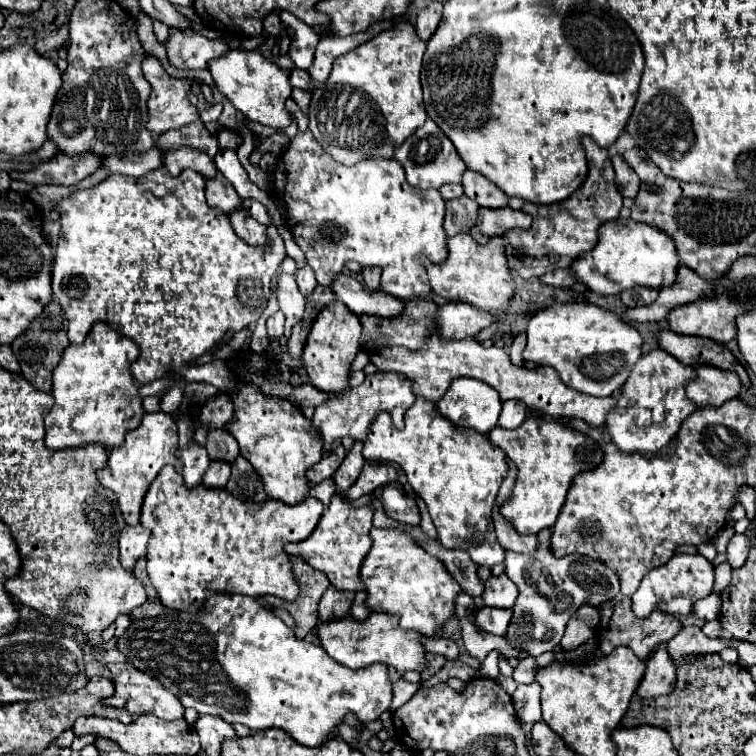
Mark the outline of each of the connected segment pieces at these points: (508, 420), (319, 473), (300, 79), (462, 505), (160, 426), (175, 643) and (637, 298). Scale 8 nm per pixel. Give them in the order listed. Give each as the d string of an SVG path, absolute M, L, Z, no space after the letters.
M510 400L502 404L498 424L504 428L518 428L524 422L524 418L526 418L526 404L518 400Z
M330 454L330 456L322 458L318 464L314 464L314 466L306 472L306 476L308 476L308 480L310 480L312 484L318 484L318 482L330 478L330 476L336 472L338 466L340 466L340 458L338 458L336 454Z
M292 70L290 72L290 84L294 86L294 88L300 88L300 90L306 90L306 92L310 92L310 74L308 72L304 72L304 70Z
M418 398L414 406L406 412L406 426L398 430L392 424L390 414L382 412L378 418L372 422L368 438L364 440L362 454L368 462L394 462L398 464L414 492L426 502L428 512L432 516L432 522L438 530L438 542L446 548L458 548L464 550L476 564L492 568L494 564L504 562L504 550L498 546L496 534L494 534L494 524L492 524L492 506L498 494L498 488L502 480L508 474L508 464L506 464L506 454L502 448L494 446L486 434L478 434L476 430L466 430L458 428L446 418L442 418L436 410L436 404L424 398Z
M164 412L144 414L142 426L128 432L124 444L118 448L112 448L108 452L108 464L104 470L98 470L98 480L102 482L102 486L110 488L116 494L126 524L136 526L140 522L142 500L146 496L148 486L162 470L162 466L174 464L176 470L182 470L182 466L180 466L182 462L176 458L176 452L178 452L176 422L170 414L164 414Z
M212 594L198 614L170 610L158 618L138 620L130 626L130 638L118 638L118 650L138 670L150 674L174 692L184 708L194 708L198 714L220 716L228 724L244 724L252 730L282 728L302 746L320 746L326 742L350 712L360 722L376 720L390 708L392 700L392 684L386 666L366 666L362 670L338 666L334 658L326 658L322 646L298 640L280 618L254 598L242 594Z
M632 288L622 292L622 302L628 308L636 308L636 306L646 306L650 302L654 302L658 298L658 290L654 288Z

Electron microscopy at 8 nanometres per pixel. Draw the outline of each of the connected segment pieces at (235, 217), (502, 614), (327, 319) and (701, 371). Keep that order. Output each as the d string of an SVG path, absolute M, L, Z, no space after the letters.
M238 210L236 214L230 214L230 222L234 232L250 246L266 246L266 226L256 222L254 218L248 218L246 210Z
M484 606L484 608L480 608L480 610L476 612L476 626L478 626L482 632L504 636L510 618L512 618L512 610L488 608L488 606Z
M334 302L322 308L322 312L318 314L310 330L310 336L302 354L304 368L314 388L328 394L342 394L348 388L350 366L352 366L354 356L360 350L360 332L362 332L362 326L360 326L358 316L352 314L342 302Z
M698 366L698 378L686 386L686 394L698 408L722 406L740 394L740 378L736 372L718 370L714 366Z

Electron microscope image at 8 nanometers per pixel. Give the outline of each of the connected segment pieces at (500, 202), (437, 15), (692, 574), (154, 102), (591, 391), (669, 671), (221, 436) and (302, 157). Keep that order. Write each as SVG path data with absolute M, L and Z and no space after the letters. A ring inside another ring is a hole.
M474 170L464 172L462 186L464 186L464 194L468 198L472 198L474 202L478 202L478 206L482 206L482 208L508 206L508 194L504 190L500 190L498 186L494 186L494 182L488 182L488 178L484 178L482 174L478 174Z
M430 2L416 18L416 34L422 40L430 40L434 30L438 28L438 22L442 18L442 4L440 2Z
M676 554L664 566L654 568L646 578L642 578L638 590L632 594L632 612L638 618L650 616L652 610L662 610L666 614L690 614L694 602L710 596L714 590L714 566L700 554Z
M146 55L142 61L142 72L144 77L150 84L152 84L152 94L150 94L150 100L148 100L148 108L150 108L150 120L148 120L148 130L152 134L162 134L166 130L176 130L176 128L182 128L190 122L196 122L200 118L200 112L196 106L192 106L190 98L188 98L188 92L190 92L190 80L178 80L178 78L172 78L166 74L166 70L162 68L162 64L156 60L153 56ZM152 60L154 64L148 66L146 62Z
M570 302L570 304L552 304L532 316L528 322L528 344L524 348L524 360L534 362L538 366L552 366L558 370L560 380L588 396L612 396L630 376L632 366L642 356L642 336L634 326L624 322L618 314L600 308L596 304Z
M662 644L648 658L646 674L644 674L636 694L642 698L664 696L664 694L670 694L674 690L674 682L676 682L676 666L672 664L672 660L666 652L666 644Z
M210 430L208 432L208 442L206 442L208 456L212 460L222 460L232 464L238 458L238 442L228 430Z
M310 130L304 132L304 134L296 134L296 138L292 138L290 146L286 148L286 152L282 154L282 168L278 168L280 172L280 178L282 180L274 180L274 196L288 208L288 228L292 230L292 236L296 240L296 244L306 252L306 258L308 258L308 264L312 266L314 274L316 274L316 280L318 284L324 284L324 286L330 286L332 282L332 276L334 274L340 274L344 264L348 260L354 260L358 262L360 266L378 266L382 268L382 290L394 294L394 296L400 296L402 300L410 300L410 298L428 298L432 294L430 290L430 282L428 282L428 274L426 274L426 264L438 264L438 262L444 262L446 260L446 232L444 232L444 200L440 196L438 190L418 190L414 186L410 186L406 182L406 176L404 176L404 170L402 166L396 162L396 160L386 160L386 158L374 158L374 160L364 160L364 162L358 162L356 166L348 168L348 166L342 166L338 164L332 156L328 156L322 146L318 146L318 142L312 138Z

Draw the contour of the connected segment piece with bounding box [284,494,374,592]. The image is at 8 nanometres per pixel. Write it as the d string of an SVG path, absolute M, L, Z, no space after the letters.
M334 494L316 530L310 534L310 538L296 544L286 544L284 550L290 556L302 556L312 568L324 572L330 584L338 590L350 590L350 592L364 590L364 584L360 580L360 566L372 546L372 538L370 538L372 514L374 510L370 504L362 508L354 508L346 498L342 498L340 494Z

